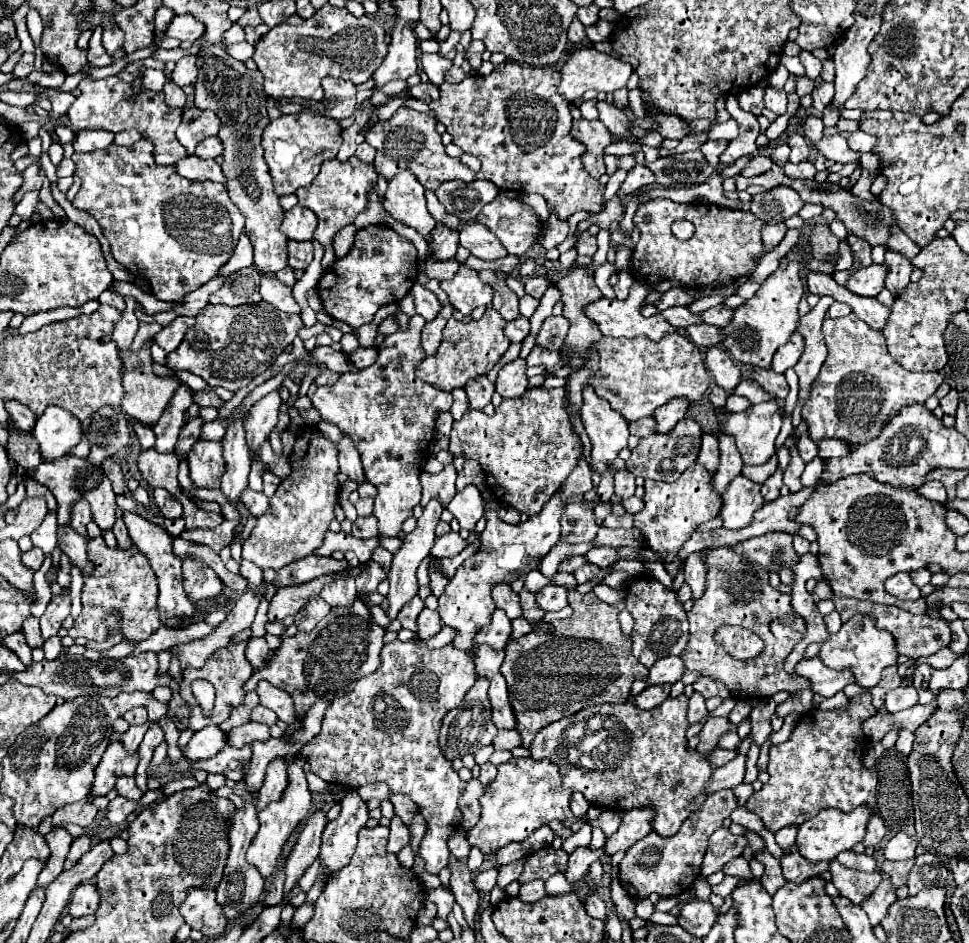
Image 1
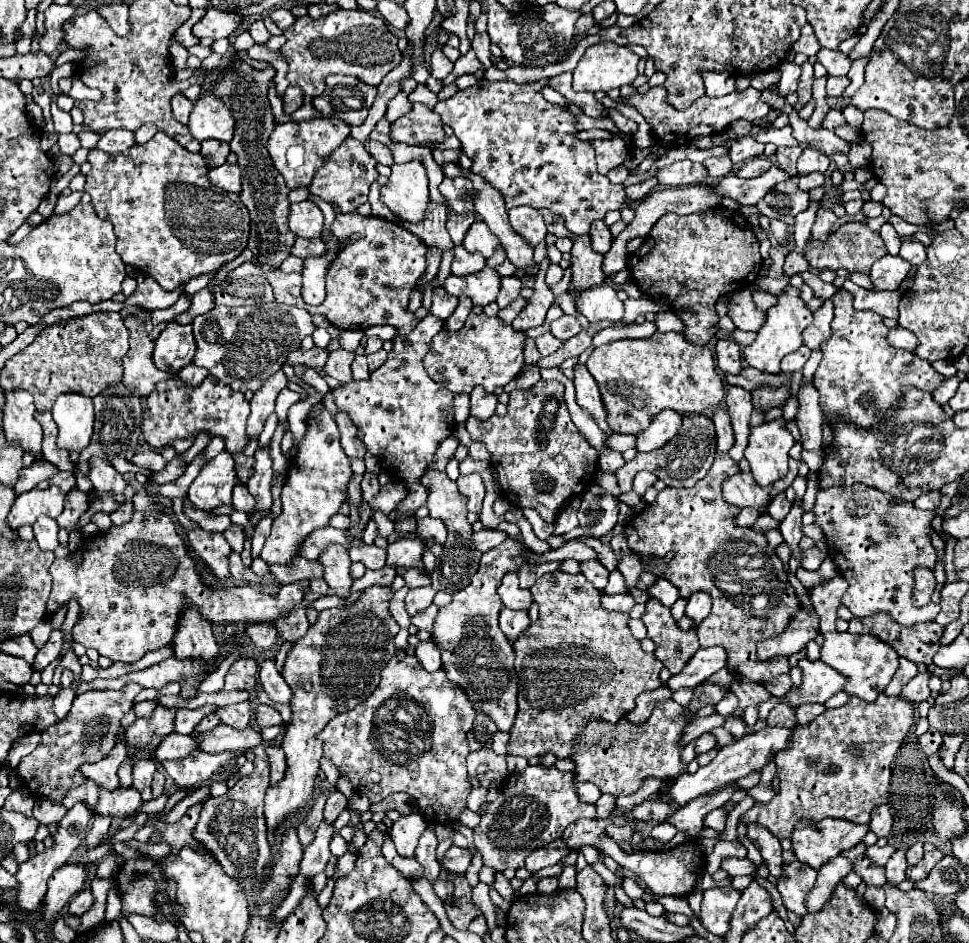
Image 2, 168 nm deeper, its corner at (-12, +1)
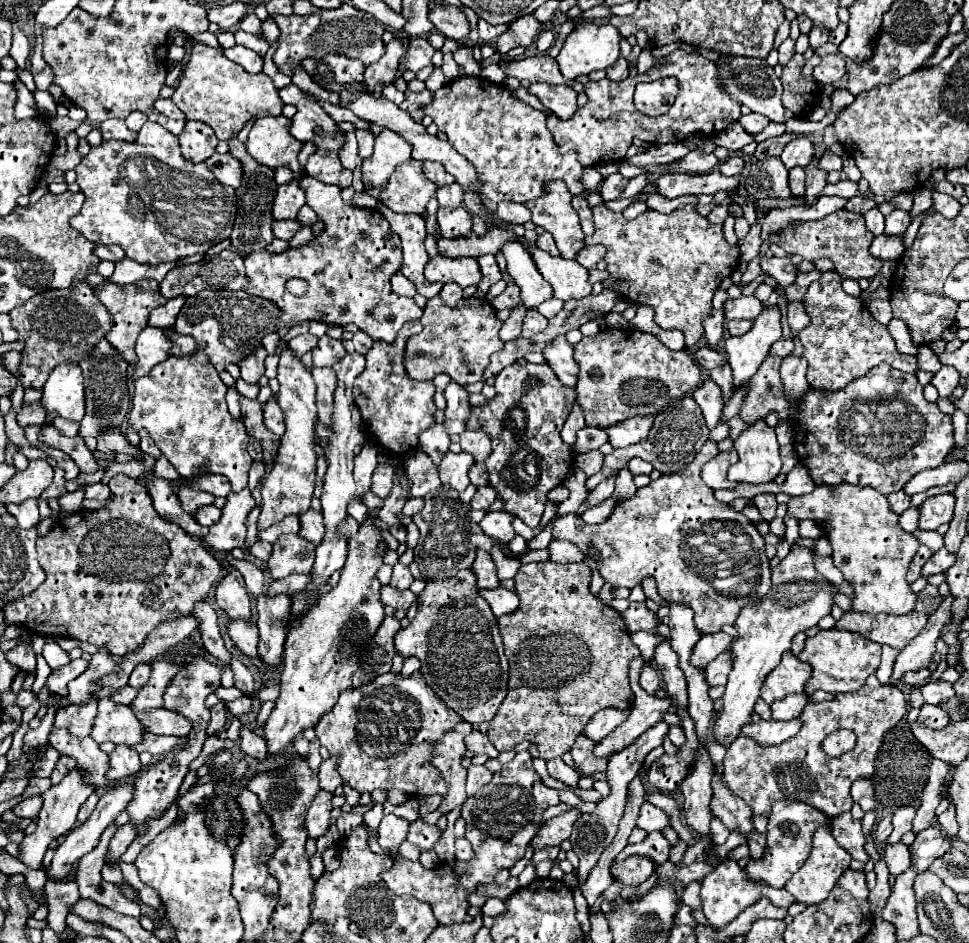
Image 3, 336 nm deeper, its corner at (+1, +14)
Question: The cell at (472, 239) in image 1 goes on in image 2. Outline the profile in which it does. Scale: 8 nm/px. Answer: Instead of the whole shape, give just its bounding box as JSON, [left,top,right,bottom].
[463,221,501,259]

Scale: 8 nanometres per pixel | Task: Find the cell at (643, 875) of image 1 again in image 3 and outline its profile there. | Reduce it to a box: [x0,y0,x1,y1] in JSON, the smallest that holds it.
[610,856,654,888]

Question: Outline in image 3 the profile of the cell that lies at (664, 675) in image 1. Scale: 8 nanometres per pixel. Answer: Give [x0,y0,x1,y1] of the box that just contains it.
[692,632,732,666]

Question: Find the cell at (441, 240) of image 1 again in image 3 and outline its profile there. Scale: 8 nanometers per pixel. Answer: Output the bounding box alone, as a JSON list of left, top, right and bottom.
[436,182,464,208]

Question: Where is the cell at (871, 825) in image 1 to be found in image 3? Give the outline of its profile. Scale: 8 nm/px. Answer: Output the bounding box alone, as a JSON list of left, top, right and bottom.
[852,778,874,812]

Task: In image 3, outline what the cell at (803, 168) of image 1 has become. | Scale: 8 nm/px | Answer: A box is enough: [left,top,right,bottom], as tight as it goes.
[790,168,804,196]

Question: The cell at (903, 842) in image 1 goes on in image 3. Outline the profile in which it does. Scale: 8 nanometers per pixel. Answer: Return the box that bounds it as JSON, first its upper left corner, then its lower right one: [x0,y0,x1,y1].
[884,842,910,876]

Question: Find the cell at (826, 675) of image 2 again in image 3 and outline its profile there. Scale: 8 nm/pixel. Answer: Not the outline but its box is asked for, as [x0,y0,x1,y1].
[760,652,812,704]

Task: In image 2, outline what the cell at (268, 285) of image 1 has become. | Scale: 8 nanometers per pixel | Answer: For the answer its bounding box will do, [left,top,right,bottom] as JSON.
[267,213,427,335]

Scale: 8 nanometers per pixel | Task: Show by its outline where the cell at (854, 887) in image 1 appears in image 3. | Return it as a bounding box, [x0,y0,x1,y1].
[832,812,868,862]

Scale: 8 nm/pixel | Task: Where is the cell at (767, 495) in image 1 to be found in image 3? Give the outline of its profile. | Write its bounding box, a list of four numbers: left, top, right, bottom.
[752,494,776,522]

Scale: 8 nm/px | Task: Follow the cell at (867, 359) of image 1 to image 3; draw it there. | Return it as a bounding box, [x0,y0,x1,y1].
[798,272,918,392]

